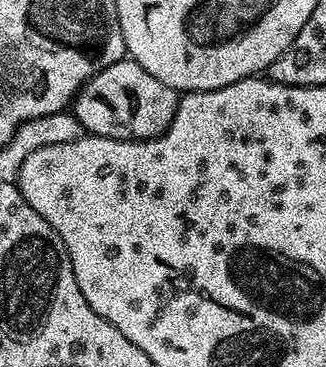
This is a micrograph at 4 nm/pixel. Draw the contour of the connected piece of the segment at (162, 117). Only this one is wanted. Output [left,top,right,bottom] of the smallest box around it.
[73,57,181,139]

